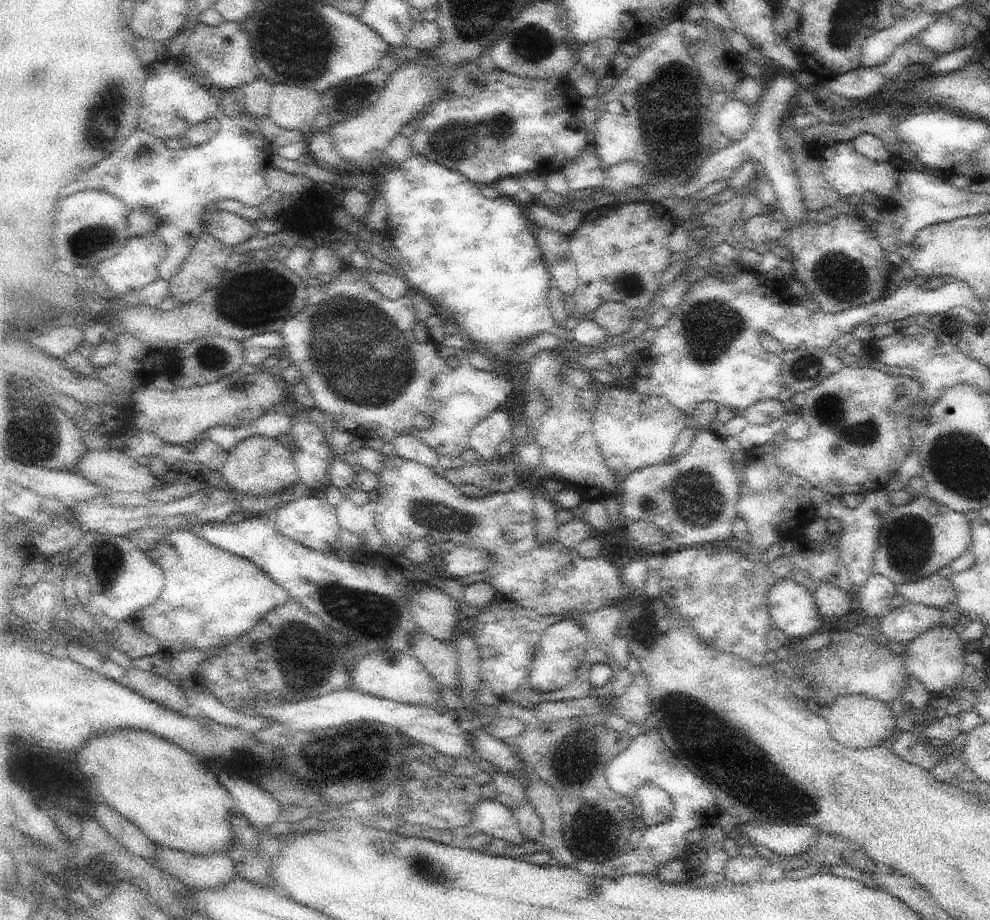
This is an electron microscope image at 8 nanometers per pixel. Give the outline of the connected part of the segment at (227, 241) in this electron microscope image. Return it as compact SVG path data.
M225 210L203 214L204 230L218 242L232 247L252 238L258 231L253 221Z

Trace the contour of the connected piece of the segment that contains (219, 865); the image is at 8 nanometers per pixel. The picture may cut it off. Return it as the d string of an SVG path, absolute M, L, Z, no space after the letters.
M157 845L157 857L152 864L164 874L181 881L192 890L213 889L226 886L236 876L236 869L228 853L218 853L206 856L194 856L167 846Z

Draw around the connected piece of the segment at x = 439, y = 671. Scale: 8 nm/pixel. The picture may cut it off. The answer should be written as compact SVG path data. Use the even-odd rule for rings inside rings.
M420 629L410 635L409 645L413 655L441 686L455 690L459 683L455 645L438 640Z

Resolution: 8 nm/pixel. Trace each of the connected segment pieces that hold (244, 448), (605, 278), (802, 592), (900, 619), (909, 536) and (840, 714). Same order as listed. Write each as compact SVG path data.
M254 435L239 442L229 450L228 458L222 467L223 480L240 494L266 496L276 494L291 484L299 482L299 474L295 465L293 452L285 447L278 439Z
M644 201L643 203L620 203L606 205L605 207L594 206L590 212L584 214L581 226L570 234L569 249L577 268L578 277L576 290L572 294L575 298L575 316L581 318L591 317L592 313L601 305L601 303L608 301L622 301L628 307L628 310L644 308L651 311L652 299L656 292L661 288L660 282L662 274L664 274L666 269L670 266L668 260L670 260L670 256L674 254L668 245L668 242L670 242L670 234L672 234L674 228L674 215L670 213L670 210L667 210L666 208L660 210L658 205L651 201Z
M782 579L768 591L767 605L773 624L794 642L823 629L823 618L813 594L795 580Z
M906 601L901 607L896 607L893 611L888 613L886 618L883 618L881 622L881 631L889 640L890 644L893 642L909 643L916 637L919 637L923 632L926 632L935 626L942 625L943 622L943 612L940 609Z
M916 495L912 502L894 507L881 516L878 546L874 555L874 566L878 574L889 578L895 585L911 583L937 573L940 568L951 565L959 556L971 548L971 522L964 514L940 504L927 495Z
M863 694L844 695L839 696L829 708L824 711L825 719L829 724L832 736L845 747L852 747L853 749L865 749L873 746L880 746L882 744L888 745L897 734L897 722L895 721L893 712L891 711L893 705L889 705L884 701L870 698Z

